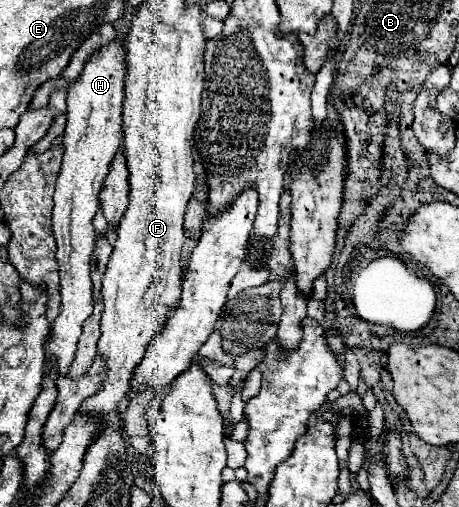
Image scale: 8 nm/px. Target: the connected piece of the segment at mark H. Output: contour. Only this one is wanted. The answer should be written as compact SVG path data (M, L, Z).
M114 40L114 44L104 46L88 60L80 78L72 82L68 88L68 124L64 134L64 162L56 180L54 212L52 212L52 232L56 238L56 260L60 266L60 292L62 292L62 310L58 318L52 322L52 356L56 356L58 374L68 374L68 368L76 354L76 342L82 334L82 324L92 314L90 254L94 250L94 238L96 238L92 218L100 210L98 194L102 188L102 180L108 174L116 146L120 146L122 142L122 102L124 102L124 74L126 74L124 54L126 52L122 40Z

